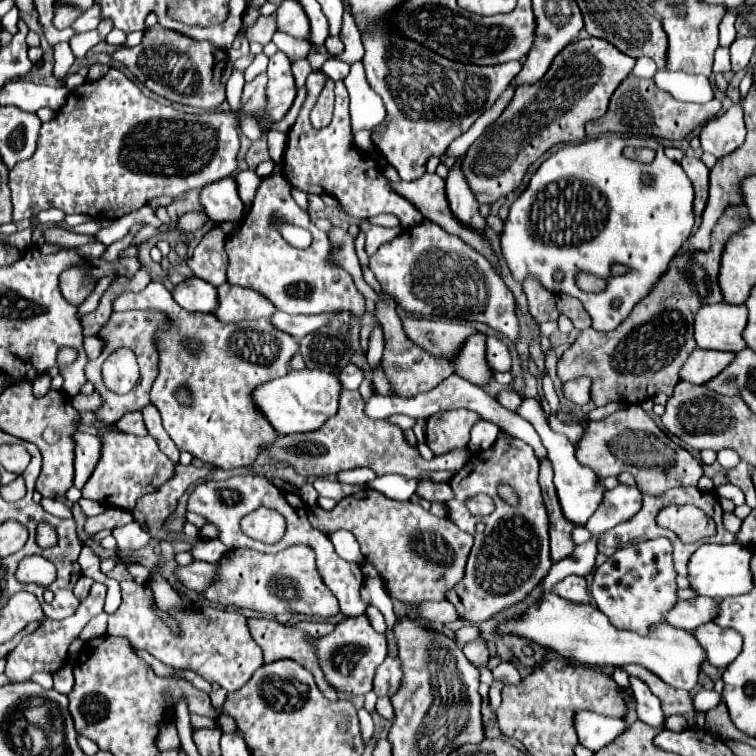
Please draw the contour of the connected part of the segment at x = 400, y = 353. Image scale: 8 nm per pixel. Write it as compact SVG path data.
M377 292L377 298L379 298L379 302L375 304L375 316L381 322L383 334L385 334L385 350L383 350L381 366L383 366L386 376L392 383L392 395L411 398L411 396L417 396L421 392L429 392L441 380L445 380L453 370L447 364L443 364L443 360L427 356L425 350L417 348L411 340L407 340L407 336L405 336L405 332L401 328L401 320L399 320L399 316L395 312L397 304L389 296L385 296L381 292Z

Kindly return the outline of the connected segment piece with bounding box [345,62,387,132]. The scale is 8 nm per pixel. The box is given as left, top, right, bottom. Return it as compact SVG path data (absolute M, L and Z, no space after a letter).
M353 62L351 72L345 78L345 86L351 96L351 124L353 132L365 128L365 130L375 130L379 124L383 124L387 112L385 104L379 94L375 94L367 80L365 80L365 70L363 62Z

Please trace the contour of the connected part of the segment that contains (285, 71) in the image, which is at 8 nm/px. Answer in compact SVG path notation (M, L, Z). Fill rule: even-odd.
M275 52L269 58L269 86L267 86L267 118L279 122L291 108L297 86L291 72L291 62L283 52Z

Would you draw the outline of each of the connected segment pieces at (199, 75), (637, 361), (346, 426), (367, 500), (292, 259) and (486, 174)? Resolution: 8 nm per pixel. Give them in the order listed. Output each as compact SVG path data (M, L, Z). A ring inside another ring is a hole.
M157 24L145 32L139 46L119 48L117 52L113 52L113 60L123 62L133 76L149 78L145 86L171 102L211 112L217 110L219 104L225 100L225 88L219 80L227 64L227 54L215 48L211 42L197 42L179 32L165 30Z
M727 208L723 218L713 228L709 252L685 252L673 258L667 274L663 274L649 296L643 298L631 310L627 320L623 320L615 330L583 330L575 344L563 352L557 364L557 376L561 382L571 380L573 376L589 376L593 380L591 398L597 400L597 406L605 406L609 402L643 402L653 398L659 390L671 396L675 384L679 382L679 368L697 346L693 338L693 318L703 306L703 298L699 294L707 294L707 302L723 300L719 288L719 260L727 240L739 232L747 220L747 208Z
M357 390L341 392L339 412L329 418L321 430L309 434L279 436L279 440L269 446L269 454L291 464L303 476L329 476L353 468L371 468L377 476L401 474L405 478L415 478L417 482L429 480L429 474L437 470L459 472L461 464L467 462L465 452L449 452L445 456L435 456L429 462L423 460L419 450L405 440L403 428L391 424L387 418L371 420L363 414L363 398Z
M369 490L369 496L365 496L365 498L347 496L329 512L325 512L319 506L313 506L309 510L309 518L311 518L311 524L325 534L333 532L333 530L349 530L351 534L355 534L355 538L361 544L361 552L363 552L365 560L377 568L389 596L397 598L401 602L445 600L445 594L463 580L463 568L467 564L467 556L473 546L473 536L459 530L455 524L451 524L451 520L437 518L437 516L429 514L427 510L423 510L419 504L389 500L387 496L383 496L377 490Z
M283 174L267 176L261 180L253 206L247 218L241 222L239 234L227 238L225 250L229 254L227 282L261 292L281 312L287 314L351 312L355 316L361 316L365 312L365 300L361 292L355 288L351 274L331 260L329 236L325 236L325 232L321 232L313 224L307 210L295 204L291 196L291 184ZM271 214L279 214L283 216L283 220L309 230L313 236L311 246L305 250L291 248L291 244L283 240L283 236L277 236L277 232L269 228L267 218Z
M593 36L563 48L547 74L537 84L521 86L507 110L467 150L463 172L479 202L493 204L517 190L527 168L555 144L585 140L585 124L607 112L615 88L627 78L633 64L631 56L619 52L611 42Z

